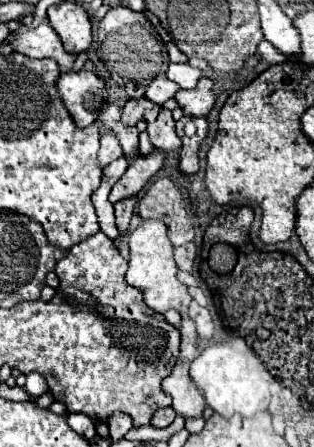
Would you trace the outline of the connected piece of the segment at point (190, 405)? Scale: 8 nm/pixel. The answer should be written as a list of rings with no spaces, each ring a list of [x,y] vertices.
[[[182,348],[176,366],[172,368],[172,374],[168,374],[168,378],[164,378],[162,382],[164,392],[172,396],[172,408],[176,410],[176,414],[184,418],[202,416],[204,406],[206,406],[204,394],[200,394],[200,388],[192,382],[188,374],[190,362],[198,354],[200,354],[198,348]]]

